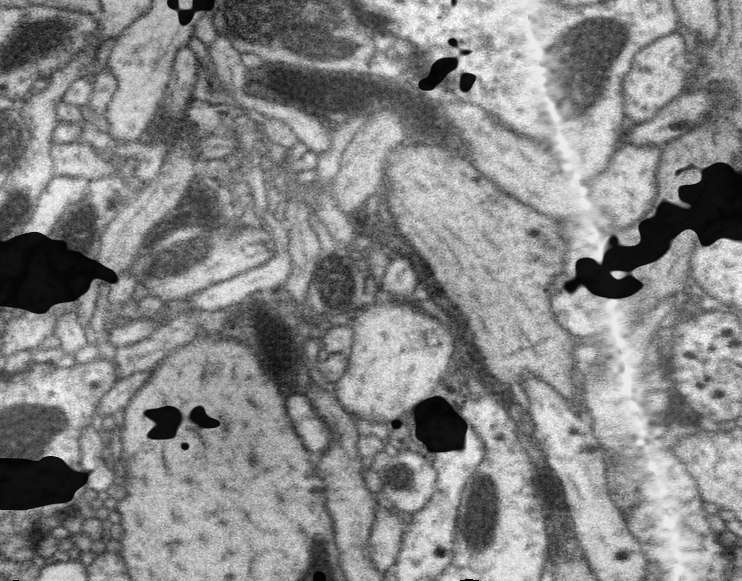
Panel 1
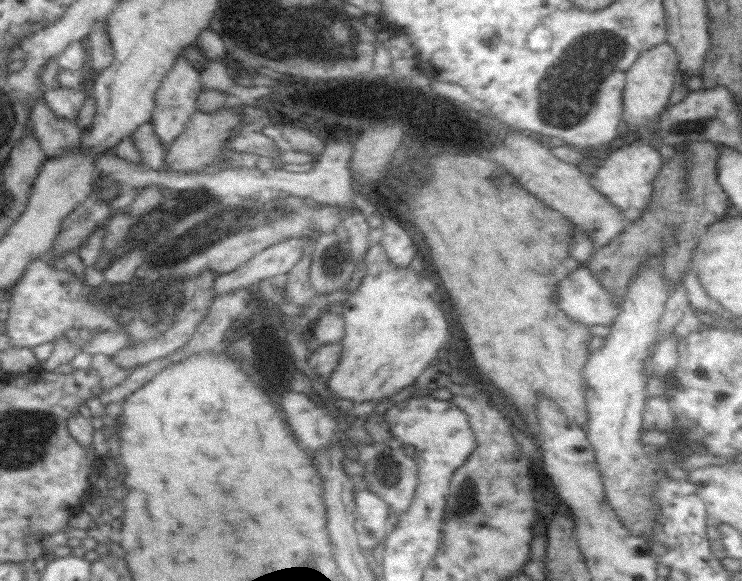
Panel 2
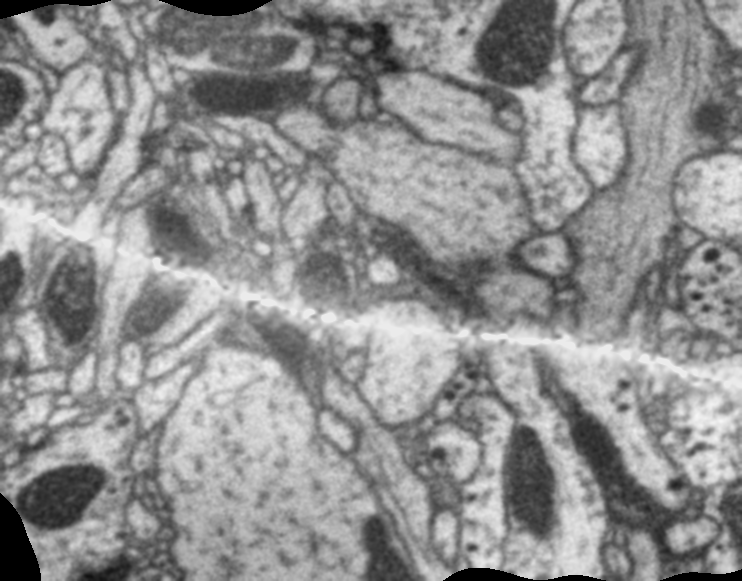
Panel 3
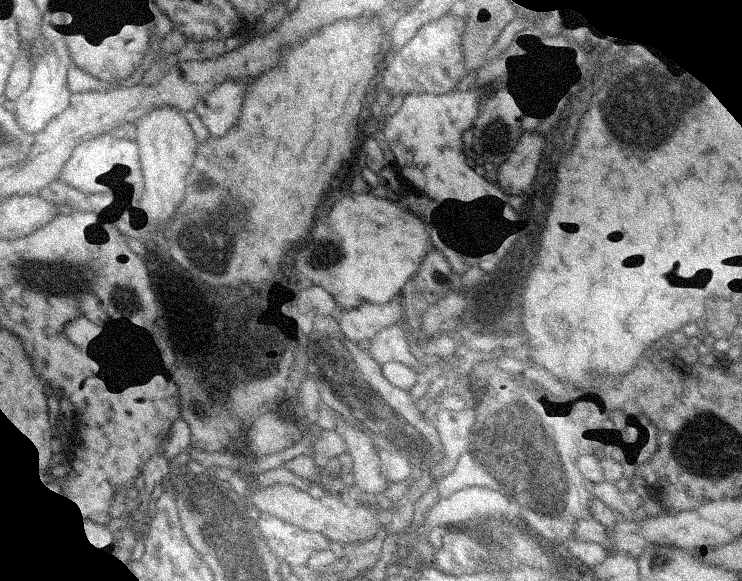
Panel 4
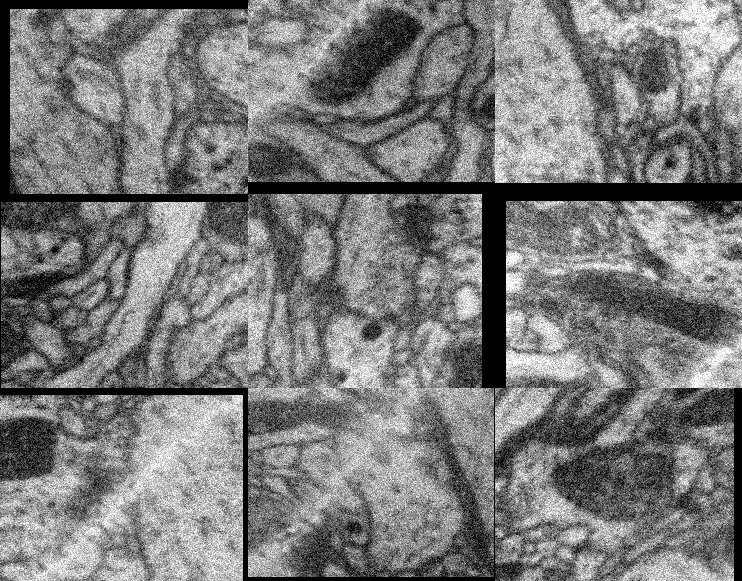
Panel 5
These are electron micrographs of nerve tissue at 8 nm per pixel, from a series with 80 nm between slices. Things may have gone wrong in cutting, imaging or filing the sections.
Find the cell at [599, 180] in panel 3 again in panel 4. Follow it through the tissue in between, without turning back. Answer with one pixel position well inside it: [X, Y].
[105, 164]

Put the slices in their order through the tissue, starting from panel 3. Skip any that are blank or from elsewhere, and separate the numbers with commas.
3, 1, 2, 5, 4

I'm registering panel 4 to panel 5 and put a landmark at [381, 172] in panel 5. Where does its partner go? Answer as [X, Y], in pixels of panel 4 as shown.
[146, 169]

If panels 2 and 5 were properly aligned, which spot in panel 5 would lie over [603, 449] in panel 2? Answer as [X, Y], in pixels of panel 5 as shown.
[349, 224]

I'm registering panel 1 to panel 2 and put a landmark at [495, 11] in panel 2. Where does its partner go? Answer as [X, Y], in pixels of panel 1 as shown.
[493, 16]

